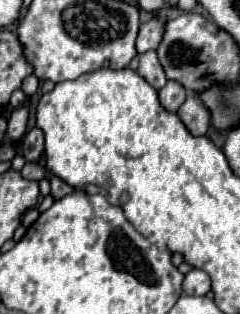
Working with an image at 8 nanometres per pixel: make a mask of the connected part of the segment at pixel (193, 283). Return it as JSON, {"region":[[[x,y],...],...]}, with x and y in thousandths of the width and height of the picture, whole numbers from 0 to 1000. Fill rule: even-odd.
{"region":[[[796,854],[771,873],[763,892],[763,936],[813,936],[813,943],[854,943],[879,924],[879,885],[863,879],[863,866]]]}

